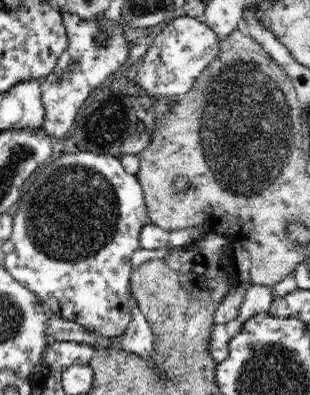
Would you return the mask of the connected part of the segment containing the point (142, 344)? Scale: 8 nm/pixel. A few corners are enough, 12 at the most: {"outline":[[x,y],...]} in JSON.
{"outline":[[131,293],[132,321],[121,340],[125,355],[156,348],[150,324]]}

